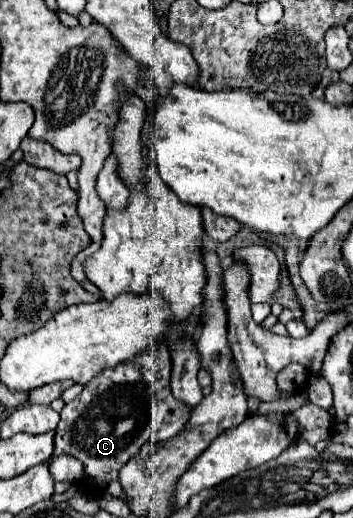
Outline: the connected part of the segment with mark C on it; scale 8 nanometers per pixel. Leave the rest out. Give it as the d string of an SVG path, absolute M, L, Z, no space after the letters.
M156 346L132 362L108 368L92 378L80 396L62 408L54 434L54 454L46 462L52 462L62 454L74 456L84 464L88 480L86 492L110 494L126 502L118 470L134 458L146 442L164 440L164 430L170 430L166 426L172 426L176 434L176 430L180 432L190 418L190 408L170 394L170 368L168 348Z

